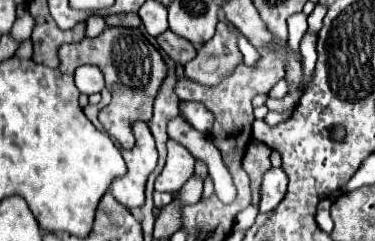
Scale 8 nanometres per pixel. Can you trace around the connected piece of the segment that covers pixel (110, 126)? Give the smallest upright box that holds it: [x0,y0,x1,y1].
[59,26,167,148]

